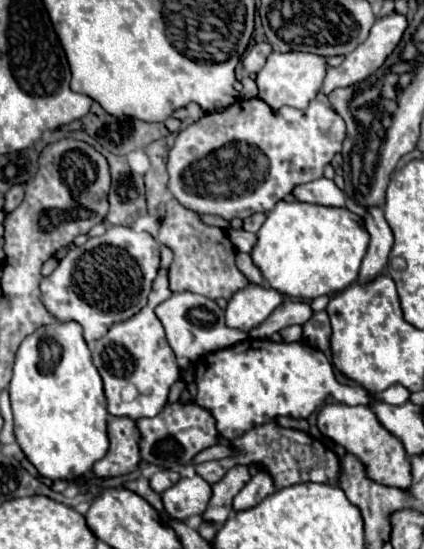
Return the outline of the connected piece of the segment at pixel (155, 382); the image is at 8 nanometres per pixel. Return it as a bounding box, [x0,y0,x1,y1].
[93,271,181,419]

